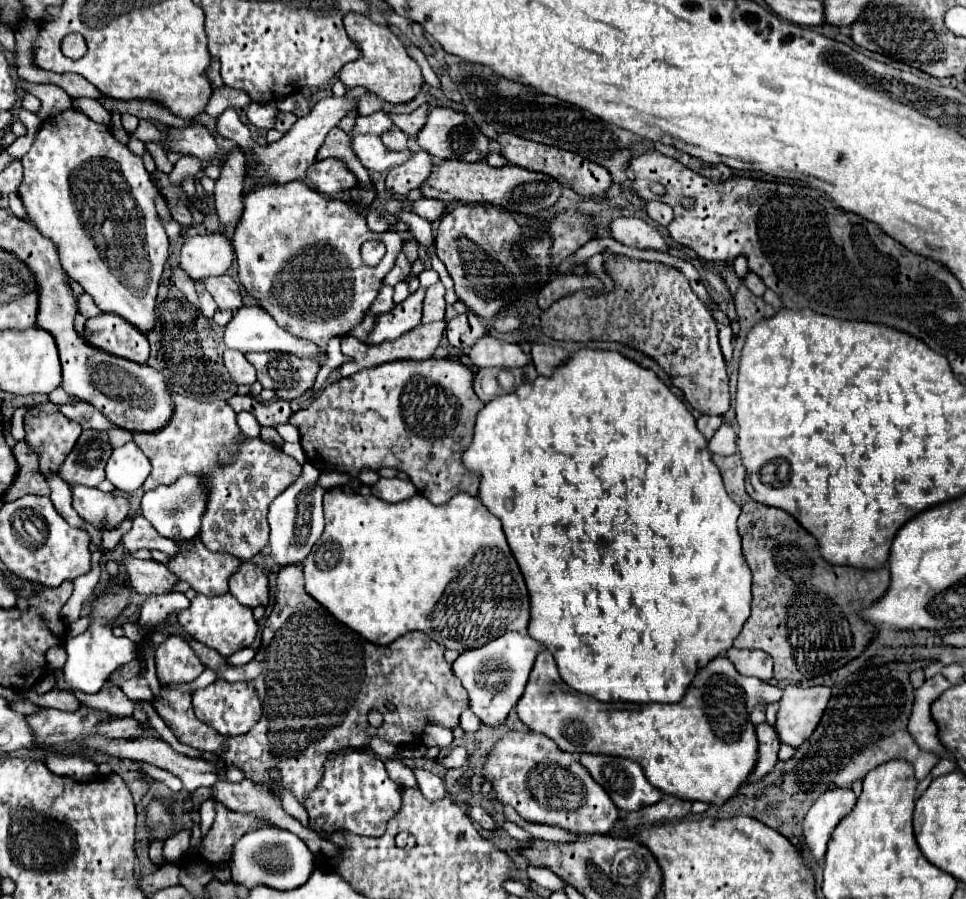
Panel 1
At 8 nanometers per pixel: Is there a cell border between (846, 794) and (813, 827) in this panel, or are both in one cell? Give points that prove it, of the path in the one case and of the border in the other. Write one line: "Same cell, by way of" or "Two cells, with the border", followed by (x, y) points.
Same cell, by way of (817, 814)

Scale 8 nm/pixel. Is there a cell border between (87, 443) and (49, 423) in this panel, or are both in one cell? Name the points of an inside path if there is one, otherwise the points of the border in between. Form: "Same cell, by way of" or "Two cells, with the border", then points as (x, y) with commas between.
Two cells, with the border (59, 475), (64, 460), (74, 449), (83, 429)

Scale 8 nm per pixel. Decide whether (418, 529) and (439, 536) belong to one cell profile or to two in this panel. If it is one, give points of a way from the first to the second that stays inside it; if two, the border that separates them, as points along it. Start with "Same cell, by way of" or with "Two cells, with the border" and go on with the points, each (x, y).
Same cell, by way of (426, 535)

